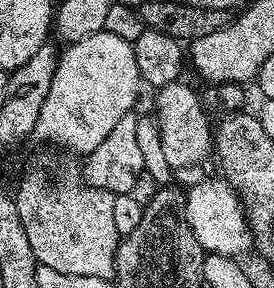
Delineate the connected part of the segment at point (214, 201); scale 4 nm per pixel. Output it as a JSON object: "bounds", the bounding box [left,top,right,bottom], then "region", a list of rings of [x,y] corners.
{"bounds":[185,177,253,257],"region":[[[222,177],[216,179],[203,179],[190,192],[185,195],[185,222],[191,228],[193,237],[203,246],[204,252],[224,257],[243,257],[250,247],[253,247],[253,228],[245,210],[245,204],[235,193],[234,187]]]}

